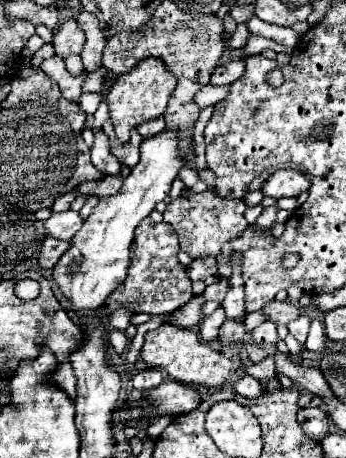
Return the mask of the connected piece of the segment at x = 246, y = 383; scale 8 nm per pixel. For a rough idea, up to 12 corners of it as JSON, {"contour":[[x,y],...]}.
{"contour":[[241,377],[235,383],[235,393],[257,399],[263,395],[259,381]]}

